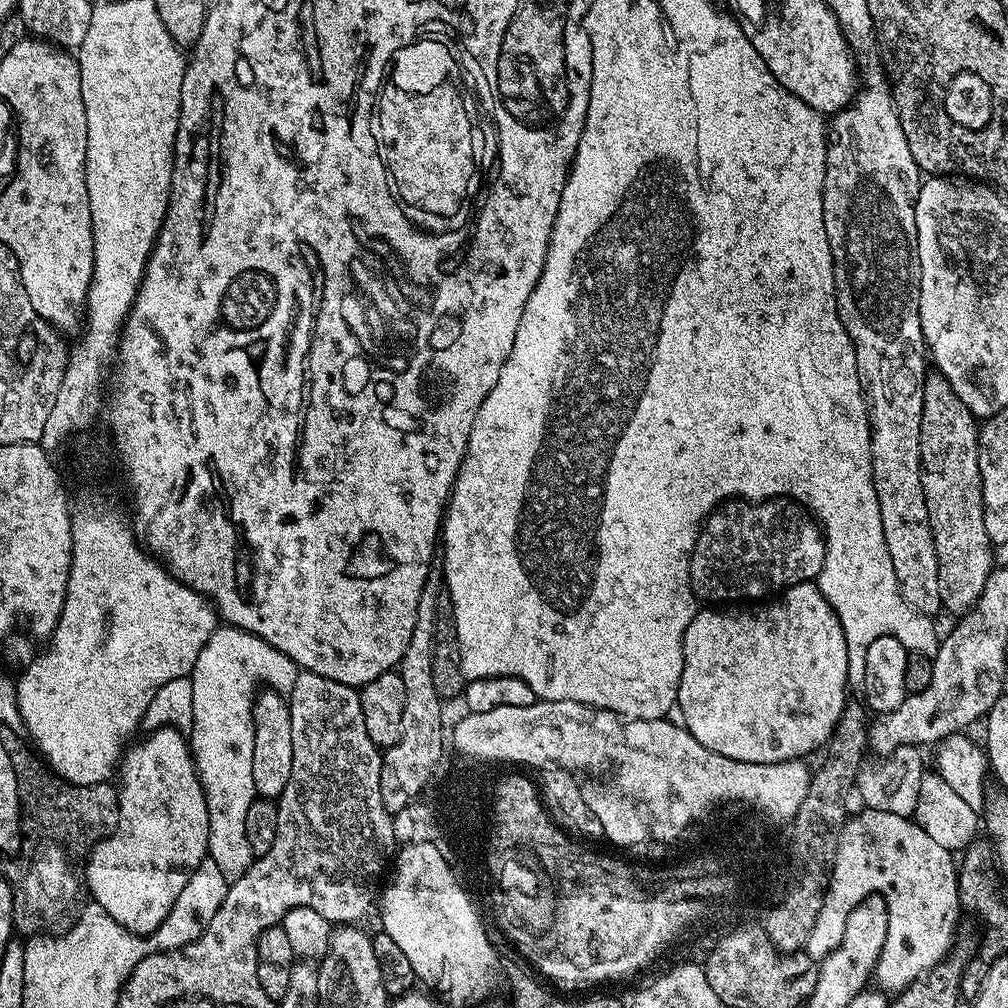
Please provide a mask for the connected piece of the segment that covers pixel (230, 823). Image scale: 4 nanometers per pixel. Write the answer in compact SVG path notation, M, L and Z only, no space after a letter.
M220 626L213 636L206 642L206 646L202 646L202 654L198 654L198 662L194 662L194 670L191 674L193 682L193 724L190 729L190 747L192 749L192 760L196 763L196 773L200 779L200 785L204 791L206 798L206 810L210 818L210 830L208 831L208 856L218 866L218 870L222 870L222 874L229 878L235 878L252 864L254 859L250 850L250 842L246 842L246 810L250 810L253 800L257 799L256 787L254 786L254 774L252 773L252 763L254 762L254 722L252 721L252 701L258 695L258 689L261 686L267 686L273 692L281 694L291 693L294 682L298 675L298 669L294 661L286 654L282 654L277 648L271 648L262 638L258 638L254 634L244 632L241 628L233 628L231 626Z

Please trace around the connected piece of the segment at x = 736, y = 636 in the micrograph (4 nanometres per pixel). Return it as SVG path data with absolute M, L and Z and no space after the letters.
M805 582L795 584L793 588L785 588L775 598L767 602L756 602L743 612L740 606L724 606L716 608L711 612L711 607L704 606L697 611L695 619L686 626L684 635L684 665L682 666L682 678L678 686L679 719L683 727L687 728L688 733L706 750L714 754L722 754L726 758L734 758L738 762L758 762L759 764L777 764L783 760L799 760L808 758L815 748L823 749L832 737L836 723L842 718L842 710L850 699L850 689L848 687L848 663L846 662L846 634L842 634L842 626L838 622L838 614L826 602L826 598L820 593L820 589L815 583Z

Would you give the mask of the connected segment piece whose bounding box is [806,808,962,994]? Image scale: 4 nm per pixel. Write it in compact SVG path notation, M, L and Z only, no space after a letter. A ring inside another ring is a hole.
M864 808L857 816L855 813L840 835L832 874L824 890L822 910L818 910L818 922L814 922L814 930L810 930L806 945L808 955L817 962L826 959L842 942L850 914L867 896L877 894L882 894L888 904L888 933L884 955L876 965L874 976L877 981L880 979L879 987L885 993L899 994L944 961L957 943L956 923L962 915L957 857L946 850L946 846L934 842L934 838L930 838L930 834L926 834L926 830L922 830L915 819L873 808Z

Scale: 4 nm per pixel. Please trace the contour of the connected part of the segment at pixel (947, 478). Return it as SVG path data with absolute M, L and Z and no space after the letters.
M939 374L924 377L924 401L922 402L922 426L920 427L920 477L922 494L930 518L930 530L934 538L934 554L938 558L938 594L943 611L953 612L959 618L969 612L978 602L986 578L992 573L994 545L988 541L982 486L978 474L978 431L977 417L954 394L952 387Z

